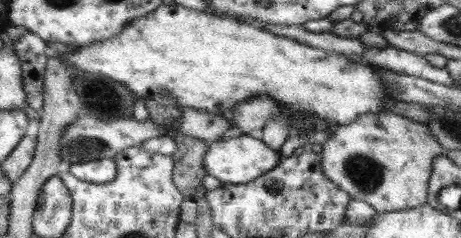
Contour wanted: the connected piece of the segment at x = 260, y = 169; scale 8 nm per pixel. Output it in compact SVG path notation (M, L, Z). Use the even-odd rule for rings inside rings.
M243 134L241 137L229 141L215 141L209 143L204 158L204 169L207 175L215 177L225 184L243 184L265 175L279 164L279 154L267 147L263 141Z

